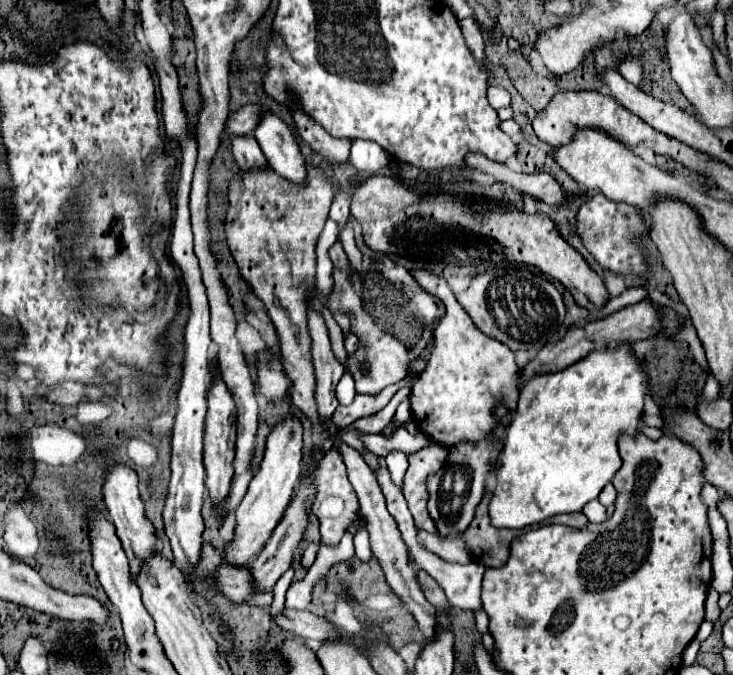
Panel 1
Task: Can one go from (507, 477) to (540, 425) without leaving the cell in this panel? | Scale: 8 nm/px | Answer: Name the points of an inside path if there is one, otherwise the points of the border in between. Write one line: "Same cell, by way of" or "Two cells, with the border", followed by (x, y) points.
Same cell, by way of (516, 459), (525, 436)

